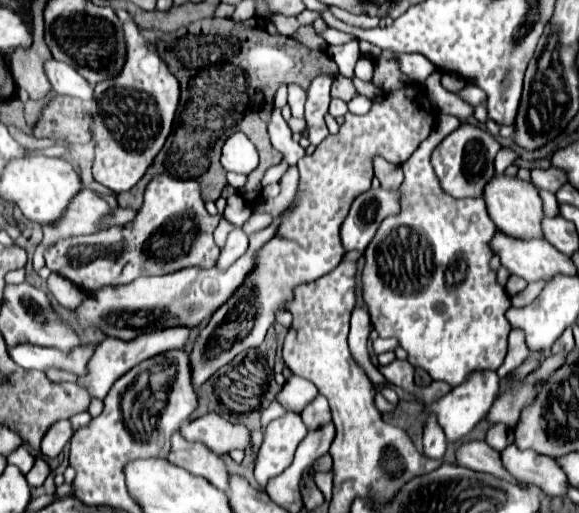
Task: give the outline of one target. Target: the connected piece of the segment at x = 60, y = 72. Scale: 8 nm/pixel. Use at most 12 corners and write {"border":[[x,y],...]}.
{"border":[[47,62],[55,94],[93,100],[93,86],[71,66]]}

